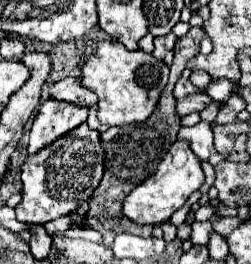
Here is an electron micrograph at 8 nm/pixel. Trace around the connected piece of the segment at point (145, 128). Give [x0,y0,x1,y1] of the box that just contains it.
[89,27,205,247]

